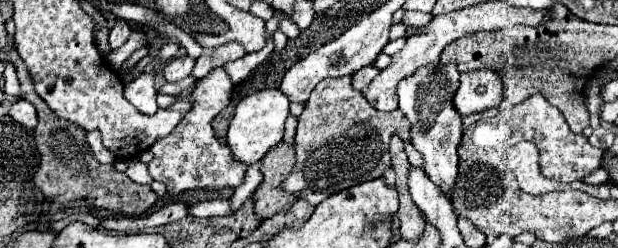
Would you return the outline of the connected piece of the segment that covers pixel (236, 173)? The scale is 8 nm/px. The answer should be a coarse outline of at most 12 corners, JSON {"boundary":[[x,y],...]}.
{"boundary":[[222,67],[192,91],[182,123],[150,149],[170,195],[238,187],[246,165],[212,131],[230,103]]}

